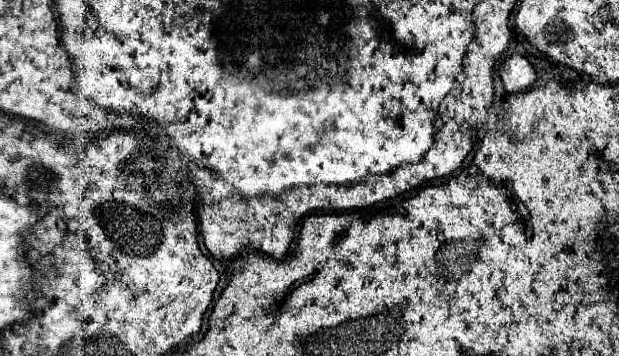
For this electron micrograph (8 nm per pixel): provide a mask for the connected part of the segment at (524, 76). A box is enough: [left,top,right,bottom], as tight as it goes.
[500,54,536,92]

